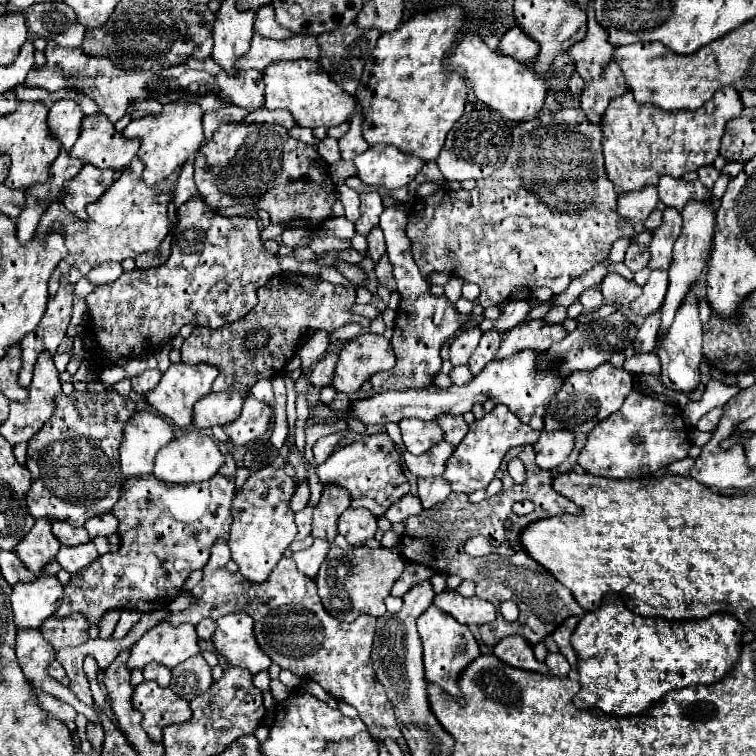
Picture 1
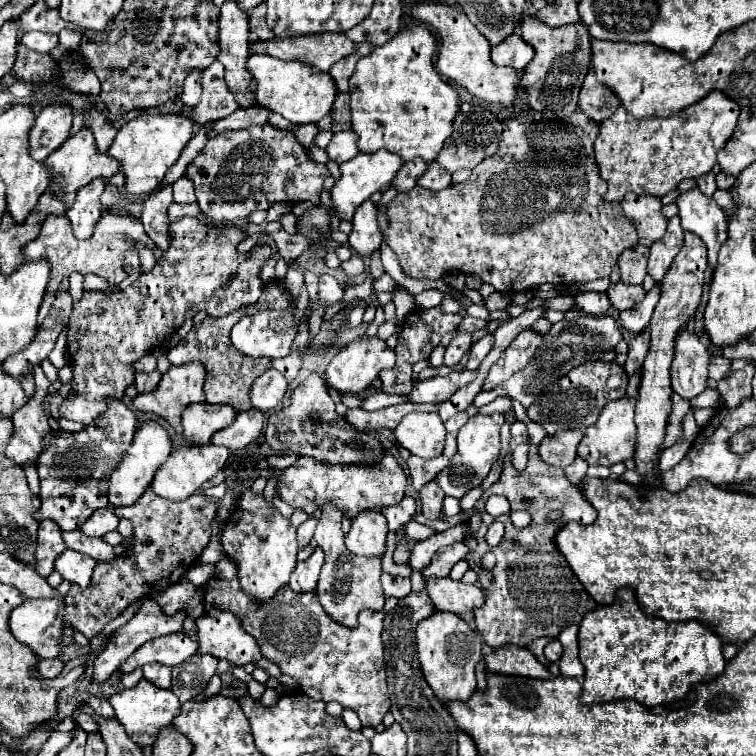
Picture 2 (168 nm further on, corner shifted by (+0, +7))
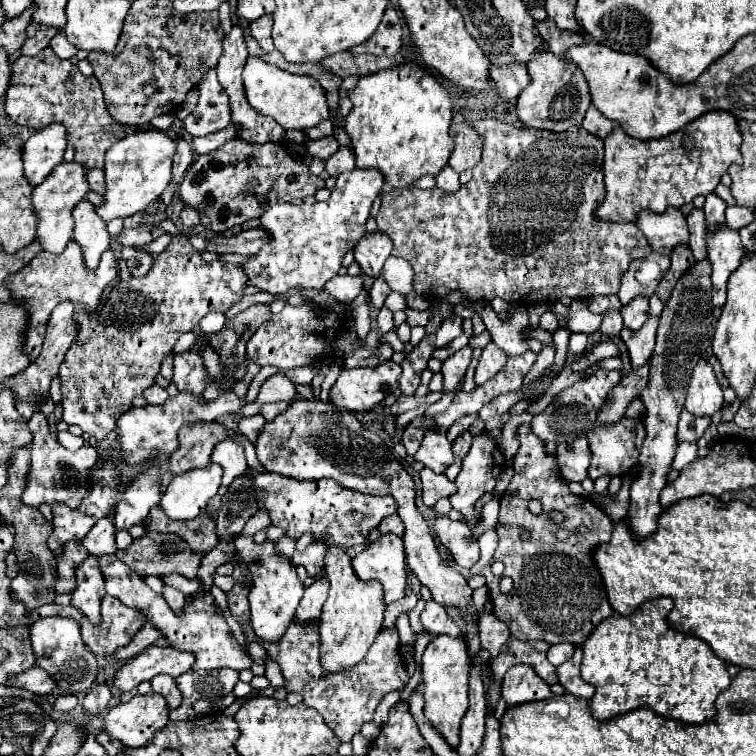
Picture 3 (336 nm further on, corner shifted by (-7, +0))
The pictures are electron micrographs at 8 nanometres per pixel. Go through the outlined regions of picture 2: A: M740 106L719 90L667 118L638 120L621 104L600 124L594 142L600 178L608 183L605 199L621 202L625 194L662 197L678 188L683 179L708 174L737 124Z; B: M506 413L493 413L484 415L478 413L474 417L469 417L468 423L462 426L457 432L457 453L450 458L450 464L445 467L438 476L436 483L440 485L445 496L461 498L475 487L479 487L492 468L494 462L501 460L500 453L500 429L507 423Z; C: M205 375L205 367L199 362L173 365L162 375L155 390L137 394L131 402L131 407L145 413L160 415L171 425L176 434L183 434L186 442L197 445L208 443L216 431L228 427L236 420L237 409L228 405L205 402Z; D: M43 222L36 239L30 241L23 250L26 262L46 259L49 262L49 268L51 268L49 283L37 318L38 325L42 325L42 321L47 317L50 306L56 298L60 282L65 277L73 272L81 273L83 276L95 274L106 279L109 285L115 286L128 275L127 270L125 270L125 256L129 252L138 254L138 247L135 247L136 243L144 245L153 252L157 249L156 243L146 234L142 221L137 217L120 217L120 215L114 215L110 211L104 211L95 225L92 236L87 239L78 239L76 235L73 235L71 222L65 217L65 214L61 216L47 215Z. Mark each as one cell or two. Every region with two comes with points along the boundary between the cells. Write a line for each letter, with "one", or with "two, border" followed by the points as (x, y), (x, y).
A: one
B: one
C: two, border (205, 402), (192, 402), (182, 411), (180, 422), (183, 433)
D: one

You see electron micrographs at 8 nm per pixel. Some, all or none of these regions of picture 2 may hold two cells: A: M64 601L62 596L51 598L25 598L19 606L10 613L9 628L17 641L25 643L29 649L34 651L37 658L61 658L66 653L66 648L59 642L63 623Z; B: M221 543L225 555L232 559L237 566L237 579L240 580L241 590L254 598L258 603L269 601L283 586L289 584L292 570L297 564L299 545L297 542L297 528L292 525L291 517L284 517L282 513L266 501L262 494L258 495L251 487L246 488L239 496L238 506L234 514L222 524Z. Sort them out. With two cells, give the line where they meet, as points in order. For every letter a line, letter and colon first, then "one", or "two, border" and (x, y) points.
A: one
B: one

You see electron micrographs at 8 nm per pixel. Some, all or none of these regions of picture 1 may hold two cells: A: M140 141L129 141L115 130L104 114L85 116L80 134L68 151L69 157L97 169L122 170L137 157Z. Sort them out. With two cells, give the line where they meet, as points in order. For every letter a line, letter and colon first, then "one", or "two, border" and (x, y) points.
A: one

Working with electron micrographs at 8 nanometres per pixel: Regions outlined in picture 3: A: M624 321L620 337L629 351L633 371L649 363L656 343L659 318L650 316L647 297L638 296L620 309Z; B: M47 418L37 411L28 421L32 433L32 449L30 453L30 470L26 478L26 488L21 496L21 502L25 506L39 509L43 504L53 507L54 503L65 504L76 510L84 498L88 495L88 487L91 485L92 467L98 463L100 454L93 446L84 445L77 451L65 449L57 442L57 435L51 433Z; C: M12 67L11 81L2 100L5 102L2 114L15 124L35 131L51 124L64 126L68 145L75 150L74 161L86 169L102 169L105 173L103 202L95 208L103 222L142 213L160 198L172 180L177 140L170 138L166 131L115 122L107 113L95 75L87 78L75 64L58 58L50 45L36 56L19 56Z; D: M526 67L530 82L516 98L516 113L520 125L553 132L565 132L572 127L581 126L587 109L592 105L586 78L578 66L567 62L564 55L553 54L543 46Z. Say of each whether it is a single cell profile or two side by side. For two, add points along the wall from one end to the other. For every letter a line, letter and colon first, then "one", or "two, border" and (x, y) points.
A: two, border (649, 315), (635, 331), (623, 327)
B: one
C: two, border (140, 128), (115, 141), (104, 152), (103, 169)
D: one

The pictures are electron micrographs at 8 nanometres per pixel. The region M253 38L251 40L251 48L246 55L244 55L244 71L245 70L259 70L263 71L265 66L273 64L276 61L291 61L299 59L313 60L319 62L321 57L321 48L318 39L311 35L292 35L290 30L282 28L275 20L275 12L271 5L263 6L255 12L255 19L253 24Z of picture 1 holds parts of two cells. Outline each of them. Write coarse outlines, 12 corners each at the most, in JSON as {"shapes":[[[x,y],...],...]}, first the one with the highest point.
{"shapes":[[[271,5],[255,12],[253,31],[276,41],[293,36],[276,22]],[[253,34],[244,71],[263,71],[281,60],[319,62],[315,36],[276,41]]]}

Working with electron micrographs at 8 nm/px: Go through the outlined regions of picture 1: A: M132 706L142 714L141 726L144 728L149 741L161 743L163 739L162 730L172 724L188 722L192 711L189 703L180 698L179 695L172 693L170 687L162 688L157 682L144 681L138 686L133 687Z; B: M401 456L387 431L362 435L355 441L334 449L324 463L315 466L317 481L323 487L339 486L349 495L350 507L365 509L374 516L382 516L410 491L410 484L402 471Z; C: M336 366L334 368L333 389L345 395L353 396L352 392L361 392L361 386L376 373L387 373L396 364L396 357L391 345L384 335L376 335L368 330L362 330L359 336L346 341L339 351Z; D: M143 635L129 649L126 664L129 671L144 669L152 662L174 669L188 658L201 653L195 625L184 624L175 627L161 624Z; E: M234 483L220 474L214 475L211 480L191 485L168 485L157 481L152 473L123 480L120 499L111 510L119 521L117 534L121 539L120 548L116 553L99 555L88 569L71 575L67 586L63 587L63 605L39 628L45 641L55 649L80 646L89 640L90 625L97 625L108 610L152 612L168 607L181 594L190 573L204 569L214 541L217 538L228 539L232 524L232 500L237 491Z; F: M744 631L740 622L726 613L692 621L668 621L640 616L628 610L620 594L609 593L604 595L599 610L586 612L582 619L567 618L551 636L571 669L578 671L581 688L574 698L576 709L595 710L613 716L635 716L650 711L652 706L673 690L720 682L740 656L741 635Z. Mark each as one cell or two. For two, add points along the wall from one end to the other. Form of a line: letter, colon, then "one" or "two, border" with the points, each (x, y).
A: one
B: one
C: one
D: one
E: two, border (53, 614), (56, 618), (80, 614), (90, 624)
F: two, border (579, 619), (570, 637), (571, 645), (576, 652), (578, 670)

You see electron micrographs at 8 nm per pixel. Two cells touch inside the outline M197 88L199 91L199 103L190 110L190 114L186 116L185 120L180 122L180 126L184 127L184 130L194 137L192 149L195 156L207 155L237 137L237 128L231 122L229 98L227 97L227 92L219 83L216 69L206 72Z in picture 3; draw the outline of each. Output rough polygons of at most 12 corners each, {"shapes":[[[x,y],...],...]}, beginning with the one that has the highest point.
{"shapes":[[[216,69],[197,88],[199,103],[180,126],[203,137],[232,125]],[[230,125],[216,133],[194,137],[195,156],[207,155],[236,137]]]}

